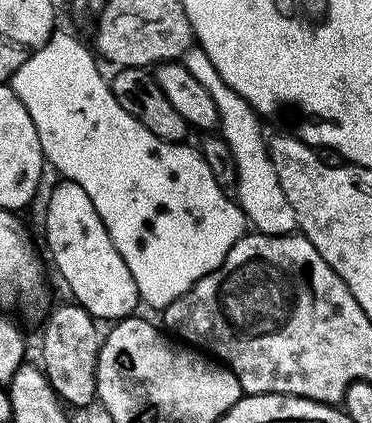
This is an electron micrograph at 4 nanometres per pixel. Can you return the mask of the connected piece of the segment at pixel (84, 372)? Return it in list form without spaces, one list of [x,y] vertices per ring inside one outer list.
[[[74,303],[57,306],[43,325],[41,368],[54,387],[56,397],[68,406],[78,407],[96,400],[95,368],[101,344],[101,329],[99,333],[98,327],[96,318]]]

